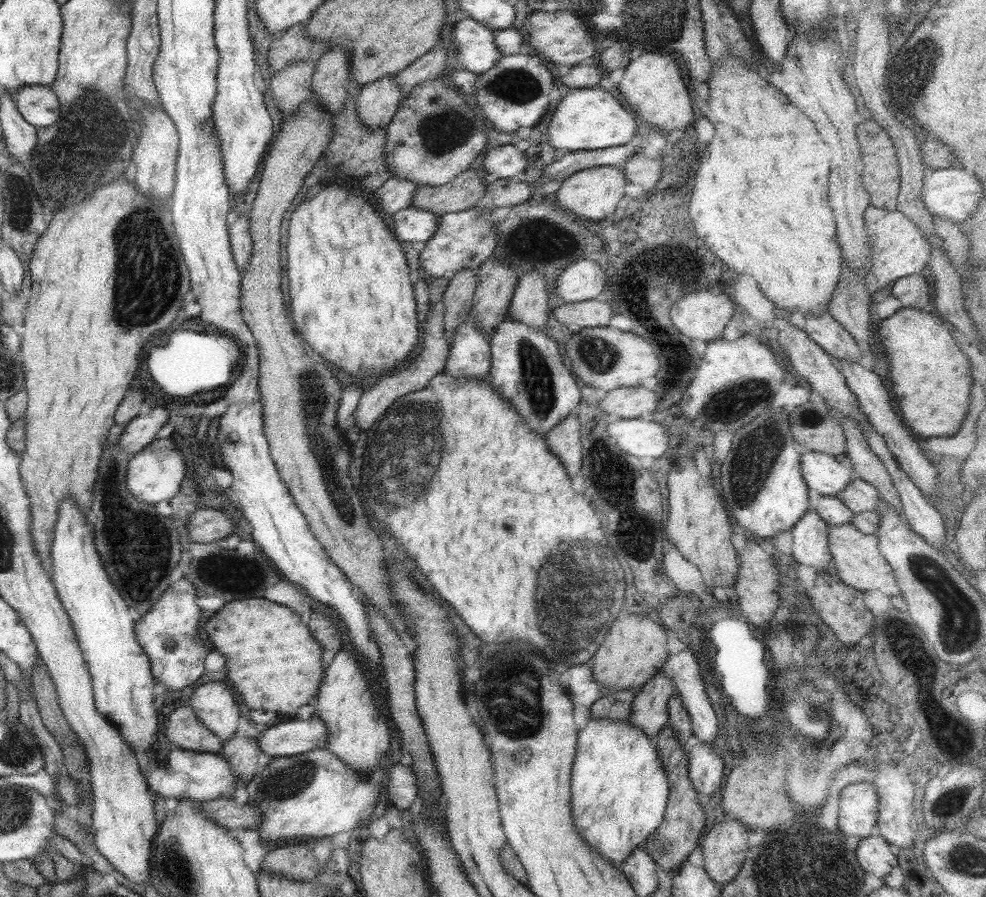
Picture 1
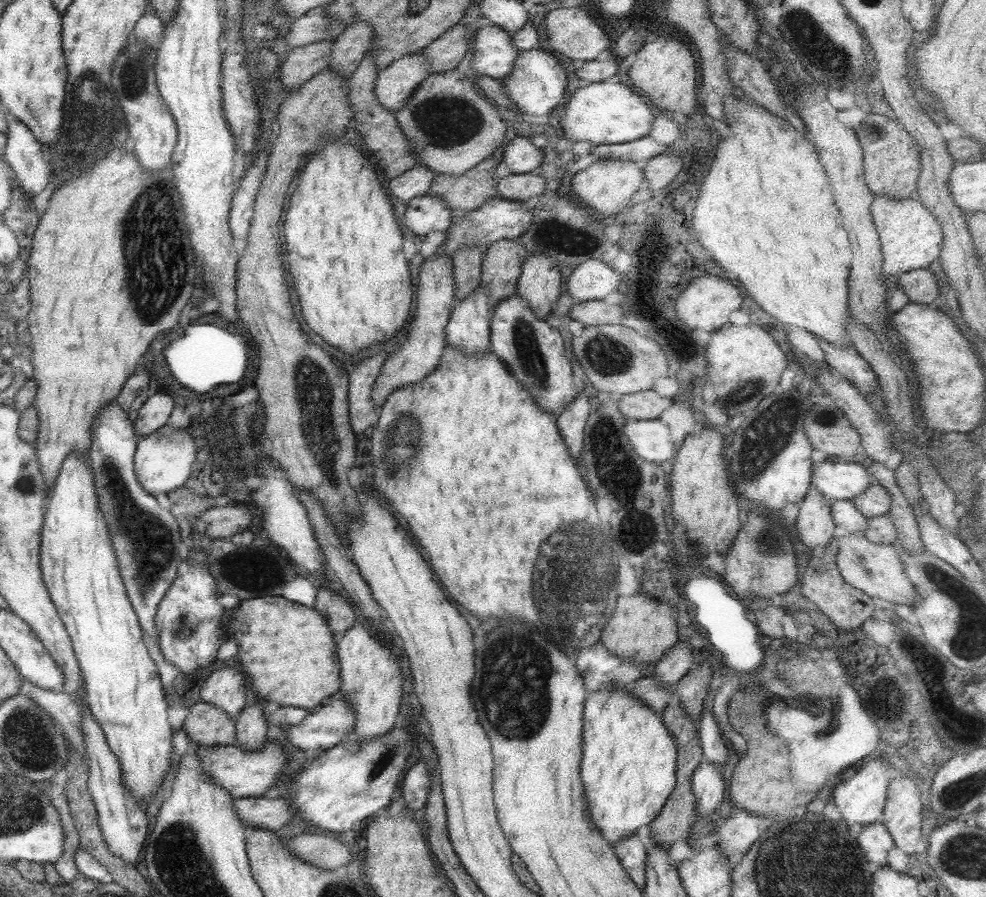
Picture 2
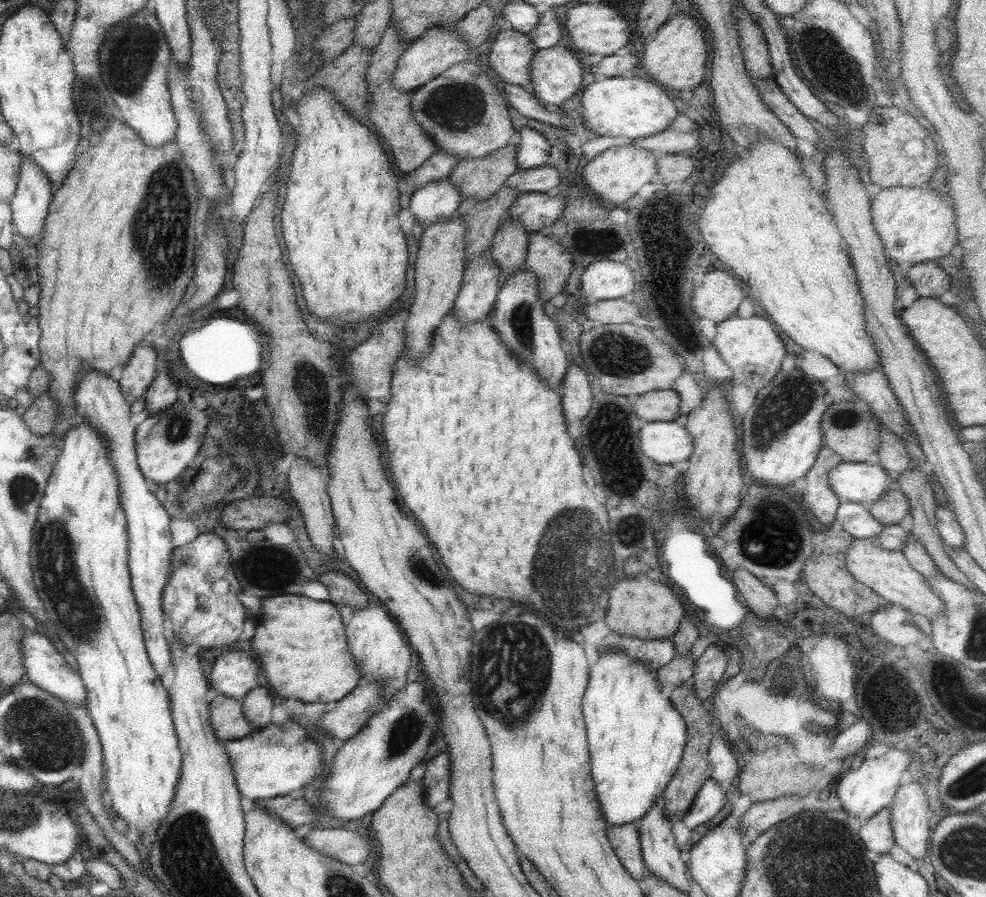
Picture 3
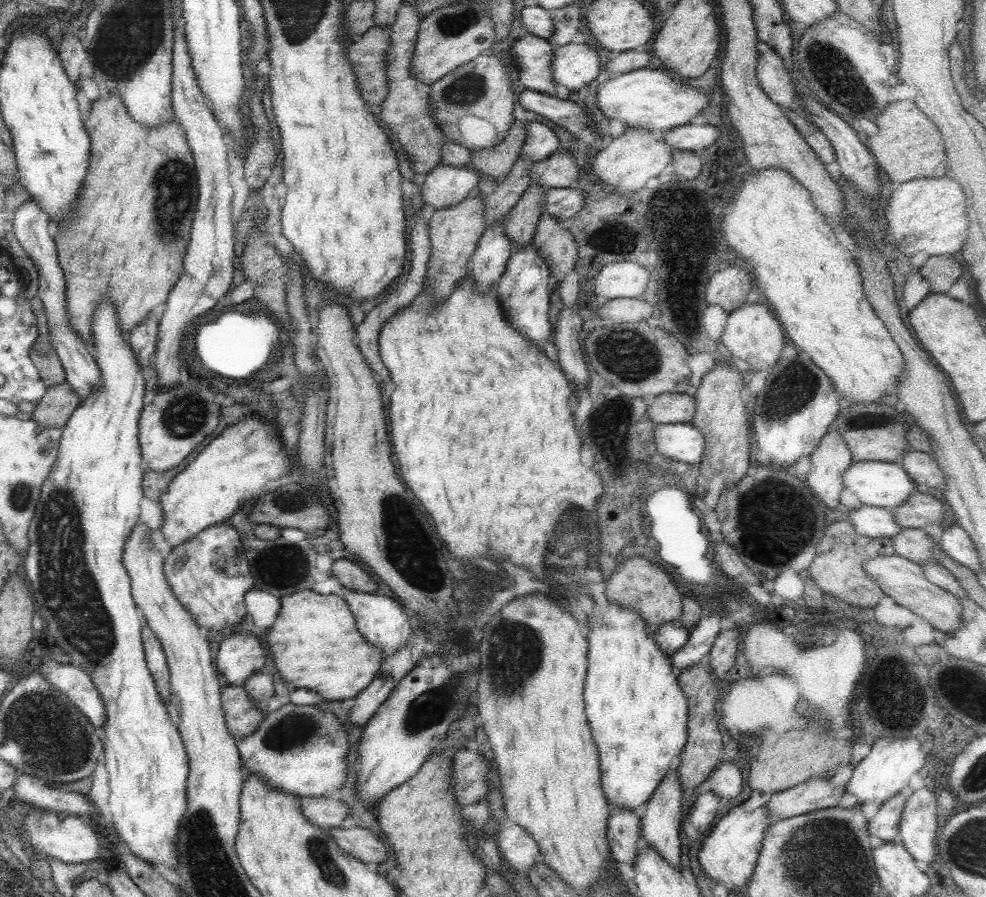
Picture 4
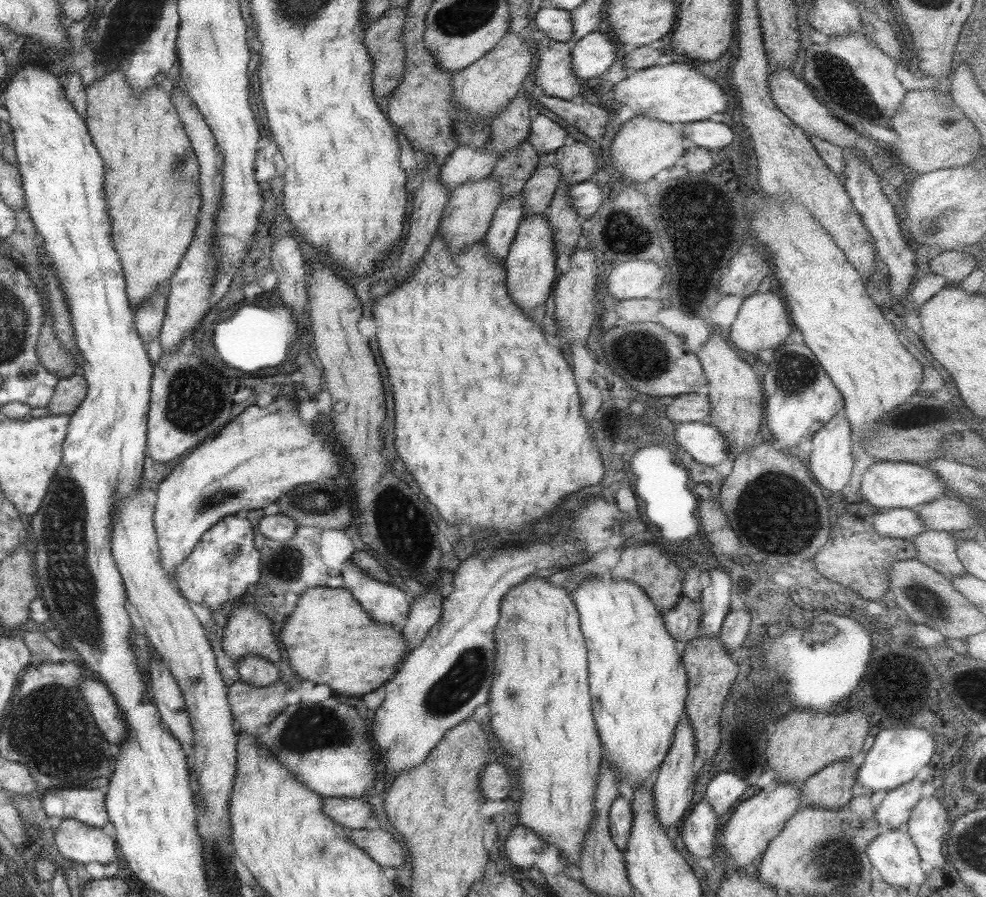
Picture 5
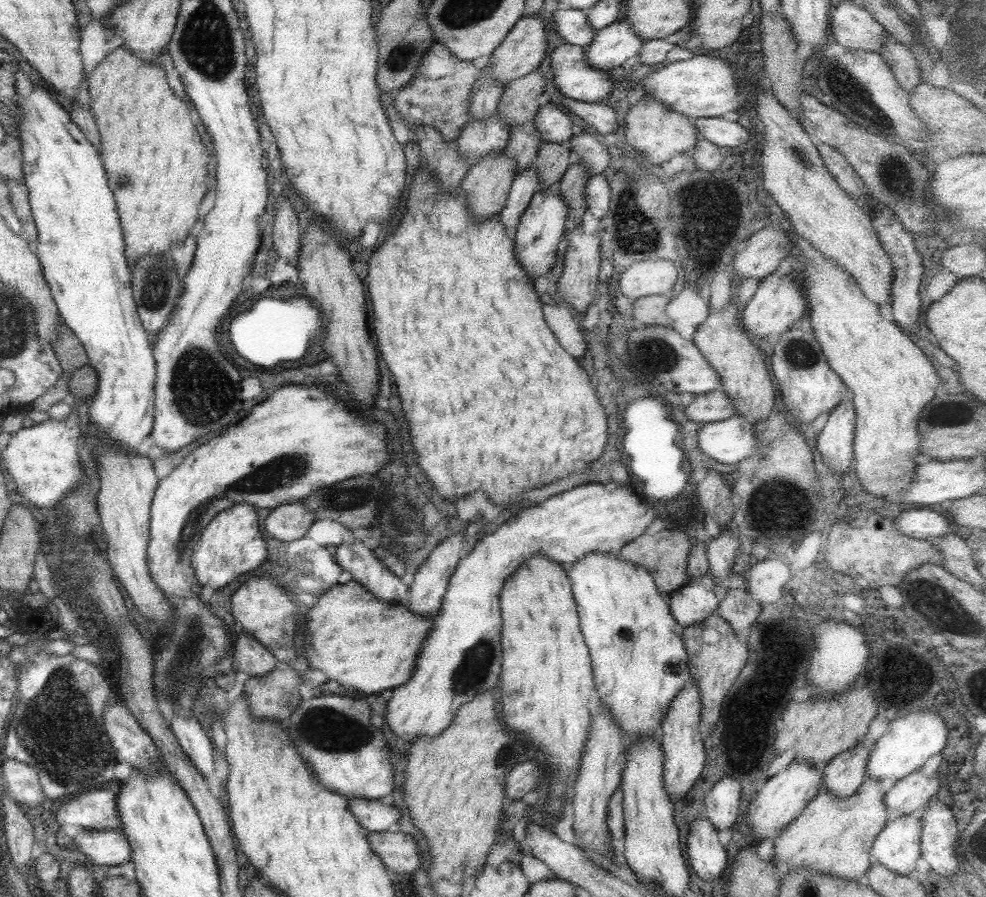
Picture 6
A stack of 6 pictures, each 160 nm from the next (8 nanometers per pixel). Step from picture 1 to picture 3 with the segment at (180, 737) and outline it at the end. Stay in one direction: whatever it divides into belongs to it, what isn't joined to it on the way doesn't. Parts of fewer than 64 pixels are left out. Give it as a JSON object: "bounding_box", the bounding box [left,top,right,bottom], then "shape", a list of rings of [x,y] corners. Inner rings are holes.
{"bounding_box":[209,695,249,744],"shape":[[[222,695],[209,702],[209,726],[221,744],[249,735],[249,724],[243,717],[241,702]]]}

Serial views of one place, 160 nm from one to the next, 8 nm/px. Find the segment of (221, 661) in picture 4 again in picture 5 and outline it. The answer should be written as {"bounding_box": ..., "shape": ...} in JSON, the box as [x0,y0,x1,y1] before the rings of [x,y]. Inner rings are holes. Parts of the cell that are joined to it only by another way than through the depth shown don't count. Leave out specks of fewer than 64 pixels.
{"bounding_box":[220,602,279,663],"shape":[[[244,602],[235,607],[227,619],[220,647],[231,662],[237,663],[249,655],[260,656],[271,663],[279,661],[279,648],[271,633],[271,623],[258,610],[259,606]]]}

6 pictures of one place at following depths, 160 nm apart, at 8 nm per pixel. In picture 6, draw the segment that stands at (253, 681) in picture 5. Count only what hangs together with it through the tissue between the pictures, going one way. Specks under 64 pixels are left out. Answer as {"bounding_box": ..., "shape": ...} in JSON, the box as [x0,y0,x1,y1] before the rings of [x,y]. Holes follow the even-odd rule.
{"bounding_box":[231,631,275,677],"shape":[[[242,631],[236,634],[231,648],[234,673],[242,672],[250,677],[261,677],[275,668],[275,657],[252,636]]]}

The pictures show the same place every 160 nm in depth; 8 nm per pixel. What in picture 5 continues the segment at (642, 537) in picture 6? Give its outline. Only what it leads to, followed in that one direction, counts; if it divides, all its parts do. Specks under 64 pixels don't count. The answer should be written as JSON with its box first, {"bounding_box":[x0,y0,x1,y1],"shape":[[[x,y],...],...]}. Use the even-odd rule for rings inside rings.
{"bounding_box":[610,541,704,613],"shape":[[[651,541],[625,547],[610,572],[612,580],[628,580],[636,584],[660,613],[667,612],[670,608],[673,608],[681,595],[690,600],[690,602],[698,602],[703,587],[703,584],[699,581],[700,576],[704,573],[701,567],[692,564],[685,573],[685,580],[681,583],[679,577],[677,577],[675,561],[670,560],[662,549],[662,544],[659,542],[655,544],[655,542]]]}

